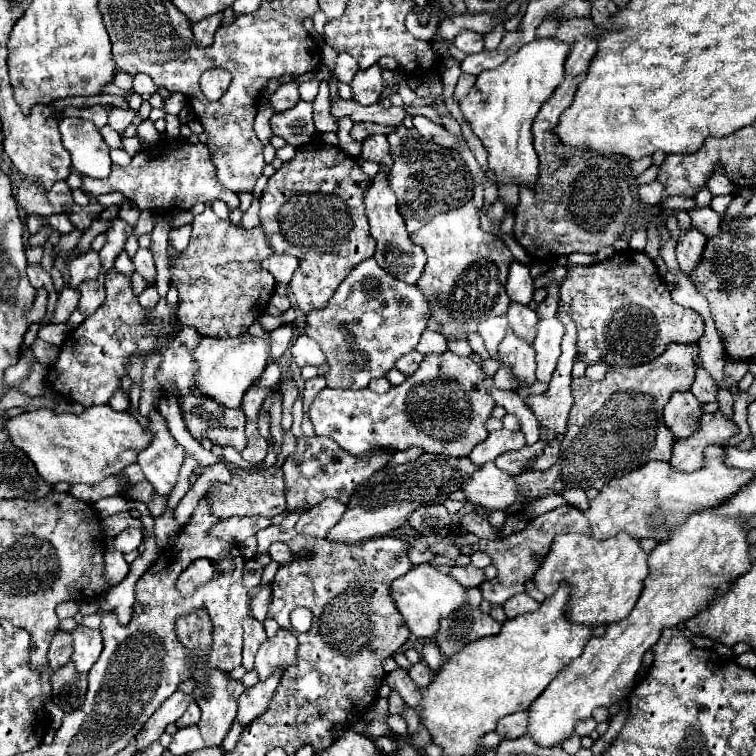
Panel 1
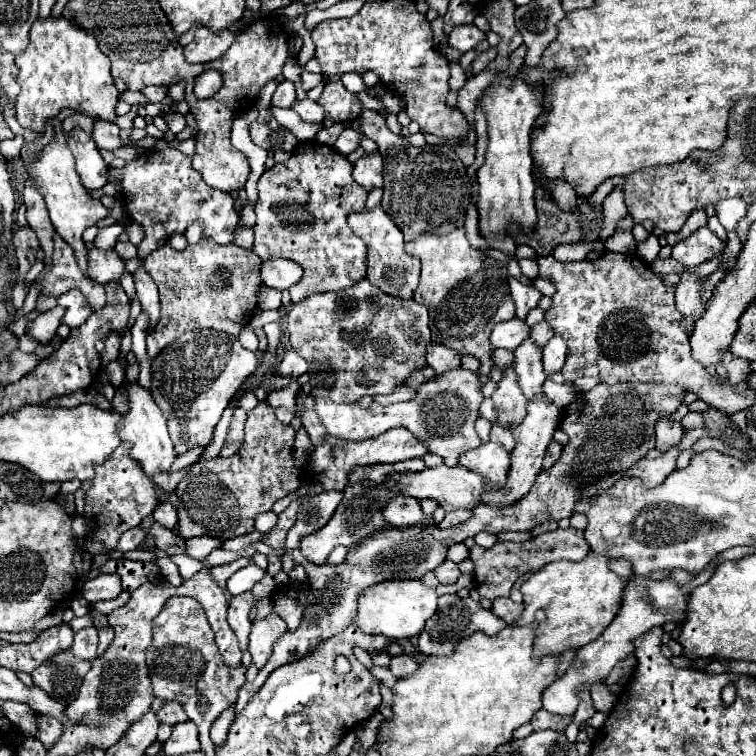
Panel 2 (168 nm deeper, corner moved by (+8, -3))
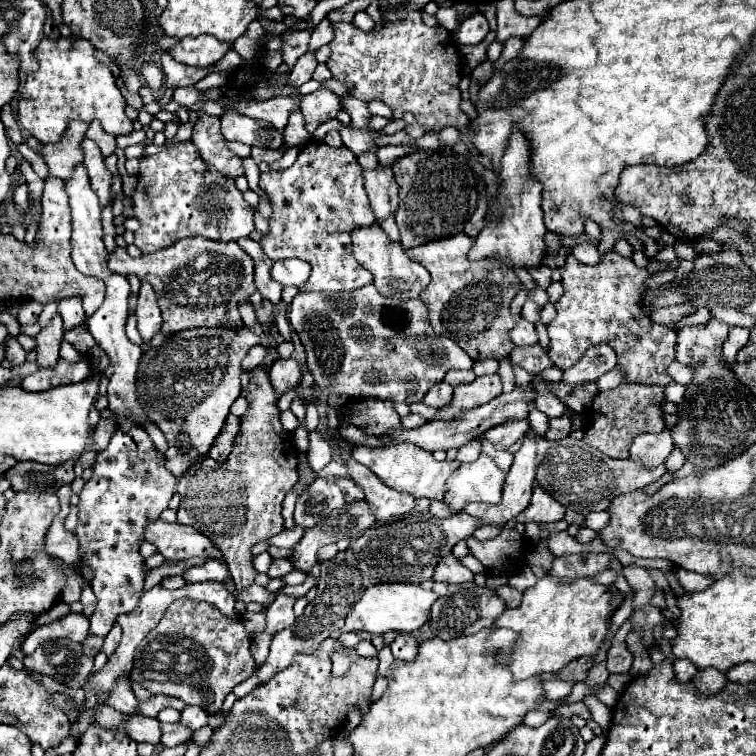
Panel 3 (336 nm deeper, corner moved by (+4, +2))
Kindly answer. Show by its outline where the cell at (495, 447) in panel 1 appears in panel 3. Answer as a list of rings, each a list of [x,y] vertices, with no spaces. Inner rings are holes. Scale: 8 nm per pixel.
[[[486,454],[470,464],[460,464],[446,480],[444,504],[452,514],[462,512],[470,502],[498,504],[502,496],[504,472]]]

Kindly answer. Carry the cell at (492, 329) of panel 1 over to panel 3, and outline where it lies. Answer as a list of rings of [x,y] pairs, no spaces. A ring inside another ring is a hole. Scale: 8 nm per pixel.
[[[520,320],[520,324],[516,324],[512,330],[510,330],[510,338],[516,346],[534,346],[538,344],[538,334],[536,334],[536,328],[526,322],[526,320]]]

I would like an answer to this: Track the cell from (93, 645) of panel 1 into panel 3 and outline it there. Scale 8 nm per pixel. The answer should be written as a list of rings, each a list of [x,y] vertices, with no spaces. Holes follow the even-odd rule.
[[[118,420],[116,432],[110,438],[110,444],[106,450],[98,452],[96,464],[92,468],[92,478],[86,482],[84,490],[80,492],[80,504],[78,504],[78,526],[74,530],[78,542],[80,542],[80,554],[82,560],[94,570],[92,578],[92,590],[96,594],[96,610],[90,616],[90,634],[94,636],[106,636],[110,628],[114,626],[116,618],[120,614],[132,612],[142,596],[144,578],[146,578],[146,562],[140,556],[138,548],[144,542],[144,530],[150,522],[158,520],[160,514],[168,508],[168,502],[172,494],[176,492],[176,478],[166,468],[166,456],[156,450],[154,442],[150,440],[148,432],[138,426],[136,420]]]

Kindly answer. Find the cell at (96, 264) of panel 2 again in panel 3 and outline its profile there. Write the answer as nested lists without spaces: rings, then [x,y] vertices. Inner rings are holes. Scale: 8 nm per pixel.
[[[184,238],[168,248],[140,258],[132,258],[126,250],[116,248],[108,256],[108,268],[116,274],[134,274],[138,280],[152,284],[164,318],[162,332],[180,332],[196,326],[218,324],[238,324],[238,328],[242,328],[238,302],[246,300],[256,290],[254,264],[236,242]]]

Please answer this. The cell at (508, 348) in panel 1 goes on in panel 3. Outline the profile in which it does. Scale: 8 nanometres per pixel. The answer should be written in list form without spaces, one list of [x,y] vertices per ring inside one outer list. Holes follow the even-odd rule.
[[[516,420],[516,422],[506,422],[506,424],[500,424],[500,426],[494,426],[484,436],[486,436],[488,442],[494,444],[496,450],[506,450],[508,446],[512,446],[514,442],[524,438],[524,434],[528,430],[530,430],[528,420]]]

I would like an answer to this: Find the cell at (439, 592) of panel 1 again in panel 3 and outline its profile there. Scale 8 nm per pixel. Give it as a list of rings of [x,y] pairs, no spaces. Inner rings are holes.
[[[376,584],[366,588],[364,596],[358,604],[354,604],[352,614],[346,618],[346,626],[342,632],[366,630],[372,634],[384,634],[388,630],[394,632],[414,632],[424,626],[428,620],[428,610],[436,602],[436,594],[432,590],[424,590],[418,584]]]

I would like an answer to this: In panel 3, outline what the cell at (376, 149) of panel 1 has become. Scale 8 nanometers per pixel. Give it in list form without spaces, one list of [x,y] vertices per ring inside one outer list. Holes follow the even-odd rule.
[[[378,166],[376,170],[366,170],[364,178],[376,222],[382,222],[398,210],[398,184],[394,180],[394,172]]]

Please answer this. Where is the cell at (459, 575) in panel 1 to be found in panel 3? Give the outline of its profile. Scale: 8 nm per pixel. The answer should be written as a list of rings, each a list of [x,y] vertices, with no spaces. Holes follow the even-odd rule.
[[[452,554],[446,556],[434,570],[434,580],[436,582],[446,582],[446,584],[464,584],[464,582],[472,582],[474,574],[462,566]]]

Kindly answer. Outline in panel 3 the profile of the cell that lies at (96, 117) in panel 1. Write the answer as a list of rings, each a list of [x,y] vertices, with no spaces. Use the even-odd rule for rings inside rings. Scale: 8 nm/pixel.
[[[76,120],[70,126],[70,132],[66,132],[66,136],[58,144],[42,144],[40,154],[52,176],[68,180],[70,174],[74,172],[74,168],[78,164],[82,164],[82,160],[84,160],[82,140],[84,140],[86,128],[88,128],[88,124],[82,124]]]

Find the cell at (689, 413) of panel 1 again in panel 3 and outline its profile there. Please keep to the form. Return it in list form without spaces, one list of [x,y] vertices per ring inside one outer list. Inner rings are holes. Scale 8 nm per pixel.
[[[668,430],[658,434],[638,434],[630,446],[630,458],[640,462],[644,468],[656,468],[666,462],[672,450],[674,442]]]

